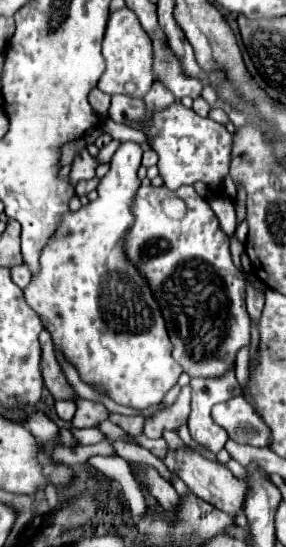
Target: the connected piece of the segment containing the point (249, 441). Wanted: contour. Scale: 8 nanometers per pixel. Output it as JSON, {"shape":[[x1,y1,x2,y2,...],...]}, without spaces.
{"shape":[[234,397,228,403,216,405,212,409,212,417,228,431,228,437,236,443,252,447,270,445,268,425,256,415,256,411,248,405,244,397]]}

